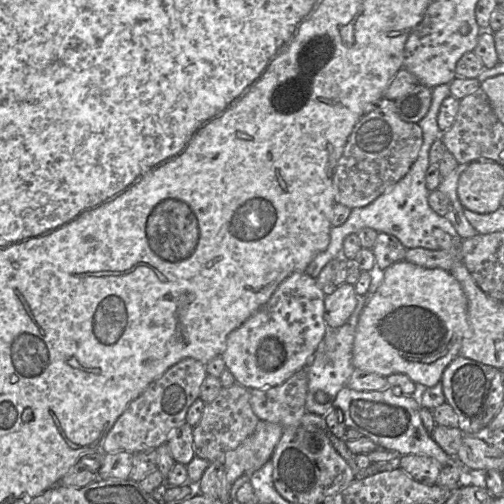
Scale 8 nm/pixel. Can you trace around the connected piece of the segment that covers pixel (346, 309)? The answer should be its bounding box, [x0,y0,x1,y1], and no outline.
[324,283,358,329]

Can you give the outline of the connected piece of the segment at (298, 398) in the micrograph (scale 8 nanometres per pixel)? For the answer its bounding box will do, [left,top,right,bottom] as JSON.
[249,368,308,429]

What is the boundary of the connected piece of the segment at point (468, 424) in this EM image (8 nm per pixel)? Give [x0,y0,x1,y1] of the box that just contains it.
[441,355,498,439]

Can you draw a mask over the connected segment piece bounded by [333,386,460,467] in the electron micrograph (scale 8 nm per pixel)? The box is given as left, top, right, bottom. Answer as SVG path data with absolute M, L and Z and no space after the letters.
M345 386L336 395L333 408L344 412L344 425L348 429L357 430L373 441L378 449L400 455L428 456L441 467L460 464L458 459L449 456L425 429L420 416L420 404L412 396L404 395L400 391L399 388L390 386L377 391L355 391Z

